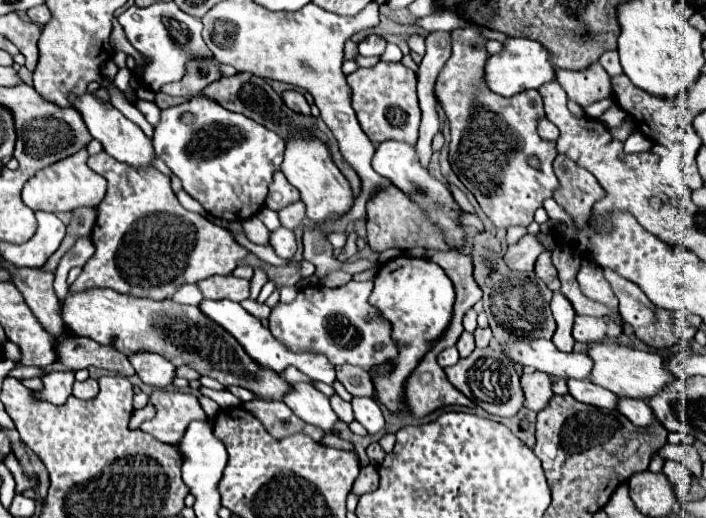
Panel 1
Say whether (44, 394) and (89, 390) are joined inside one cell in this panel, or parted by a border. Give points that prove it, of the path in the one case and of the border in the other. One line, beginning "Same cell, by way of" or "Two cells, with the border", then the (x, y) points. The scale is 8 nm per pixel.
Two cells, with the border (72, 395), (73, 385), (75, 384), (75, 381)

